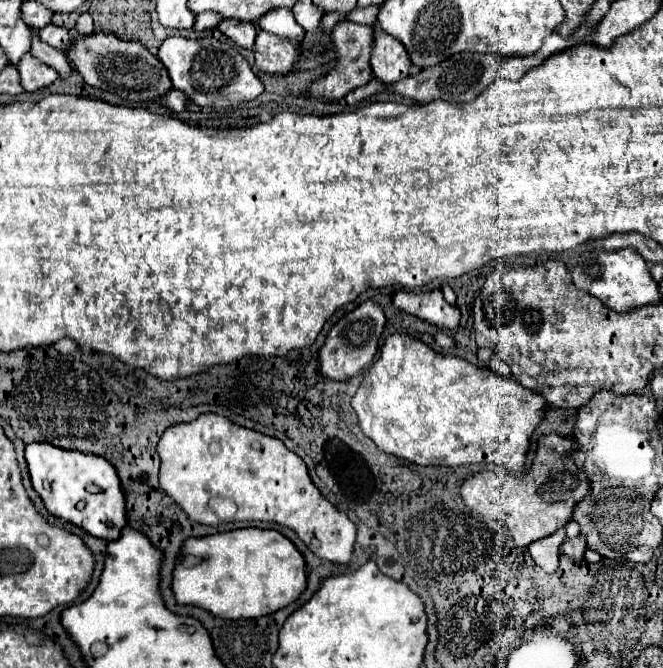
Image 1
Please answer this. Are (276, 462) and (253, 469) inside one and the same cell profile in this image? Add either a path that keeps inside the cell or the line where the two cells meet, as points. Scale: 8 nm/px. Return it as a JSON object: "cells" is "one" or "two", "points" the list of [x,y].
{"cells":"one","points":[[264,460]]}

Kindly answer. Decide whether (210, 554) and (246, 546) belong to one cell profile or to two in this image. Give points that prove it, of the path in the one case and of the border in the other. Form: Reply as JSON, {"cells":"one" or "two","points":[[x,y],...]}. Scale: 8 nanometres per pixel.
{"cells":"one","points":[[227,550]]}

